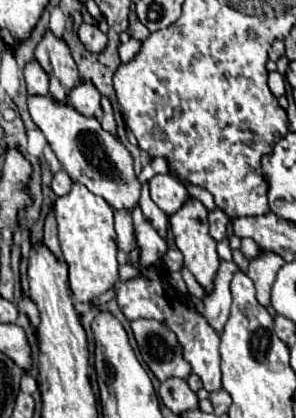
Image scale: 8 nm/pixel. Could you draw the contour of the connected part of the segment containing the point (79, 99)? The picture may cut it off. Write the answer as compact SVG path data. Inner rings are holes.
M83 80L75 90L71 90L71 98L69 98L69 102L85 116L95 116L95 112L101 108L99 100L101 100L101 94L95 90L95 86Z

